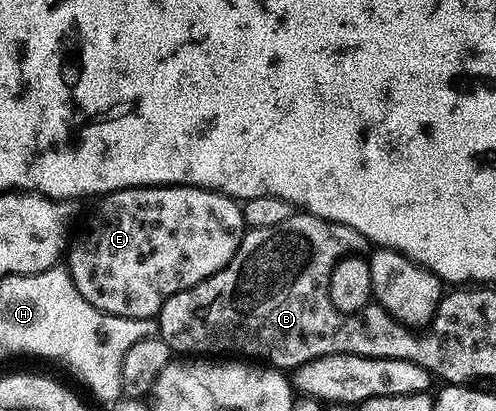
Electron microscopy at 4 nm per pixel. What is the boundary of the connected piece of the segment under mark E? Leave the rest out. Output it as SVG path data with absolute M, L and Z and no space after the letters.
M129 186L126 190L115 190L112 194L103 195L97 202L100 203L93 208L92 215L89 216L88 223L84 226L84 231L76 239L73 237L71 239L72 246L70 242L67 247L66 265L78 292L82 292L82 296L86 296L86 300L90 300L90 304L94 304L94 308L114 316L156 318L166 304L166 300L170 300L170 296L217 274L234 256L234 252L239 248L240 241L244 239L246 233L244 211L237 199L214 190L201 190L198 186Z

